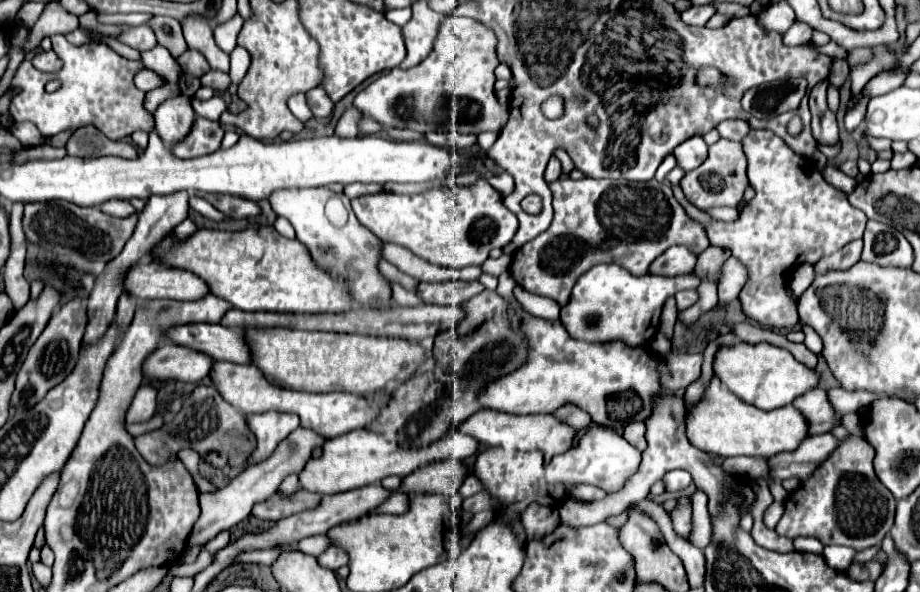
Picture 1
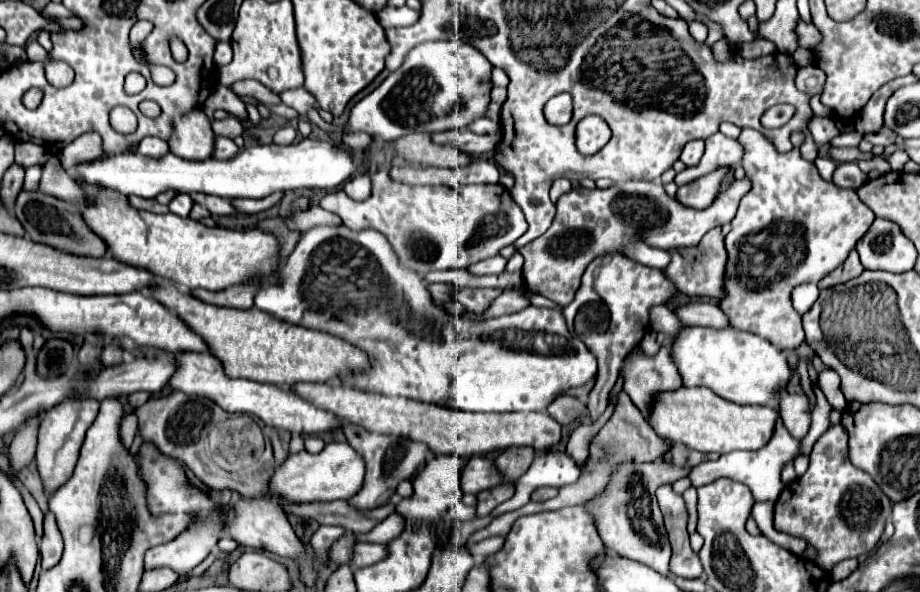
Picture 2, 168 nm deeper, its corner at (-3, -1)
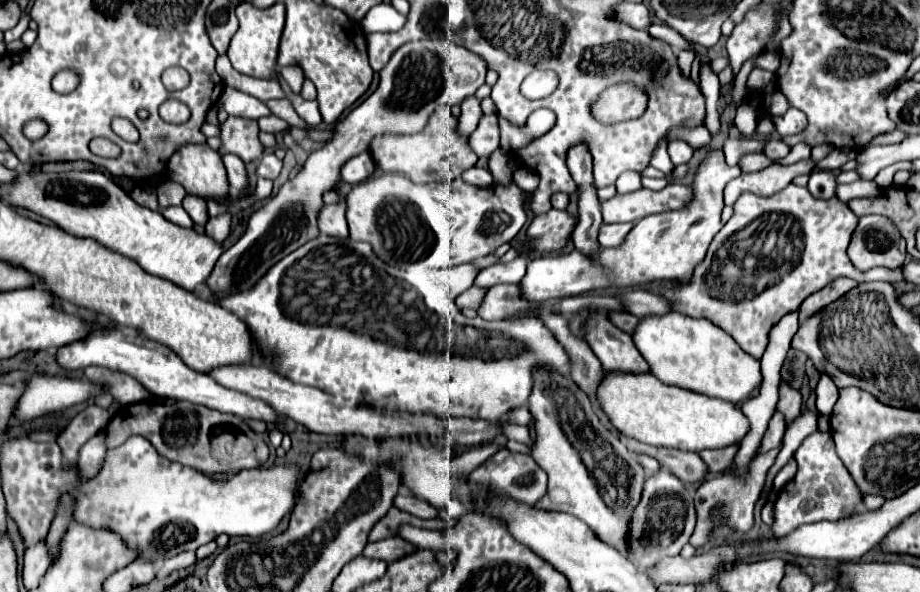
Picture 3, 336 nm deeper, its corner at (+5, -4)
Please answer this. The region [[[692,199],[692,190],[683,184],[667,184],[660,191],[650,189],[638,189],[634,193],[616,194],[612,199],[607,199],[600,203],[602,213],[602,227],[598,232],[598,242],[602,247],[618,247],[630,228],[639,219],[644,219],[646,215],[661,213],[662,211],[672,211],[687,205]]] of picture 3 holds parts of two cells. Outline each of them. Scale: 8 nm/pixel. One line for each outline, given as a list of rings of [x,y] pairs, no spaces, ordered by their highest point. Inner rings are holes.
[[[667,184],[660,191],[638,189],[634,193],[616,194],[600,203],[603,224],[634,222],[646,215],[672,211],[687,205],[692,190],[683,184]]]
[[[631,222],[602,224],[598,232],[598,242],[602,247],[618,247],[625,235],[633,228]]]

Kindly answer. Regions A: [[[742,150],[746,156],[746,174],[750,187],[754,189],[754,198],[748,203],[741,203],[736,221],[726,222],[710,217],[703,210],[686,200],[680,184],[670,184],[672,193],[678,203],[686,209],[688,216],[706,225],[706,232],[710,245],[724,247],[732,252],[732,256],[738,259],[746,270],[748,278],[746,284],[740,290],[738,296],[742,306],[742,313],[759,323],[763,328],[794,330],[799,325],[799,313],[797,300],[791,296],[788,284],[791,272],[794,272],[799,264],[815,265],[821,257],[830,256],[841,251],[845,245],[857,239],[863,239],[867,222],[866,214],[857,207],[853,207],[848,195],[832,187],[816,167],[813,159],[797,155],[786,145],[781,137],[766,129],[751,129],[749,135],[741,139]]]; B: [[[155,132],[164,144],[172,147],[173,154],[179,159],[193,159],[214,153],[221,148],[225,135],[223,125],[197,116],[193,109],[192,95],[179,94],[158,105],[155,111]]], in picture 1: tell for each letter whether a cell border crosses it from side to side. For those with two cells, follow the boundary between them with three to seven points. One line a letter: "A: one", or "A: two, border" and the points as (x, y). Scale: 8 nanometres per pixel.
A: one
B: two, border (197, 116), (190, 127), (189, 133), (172, 147)

